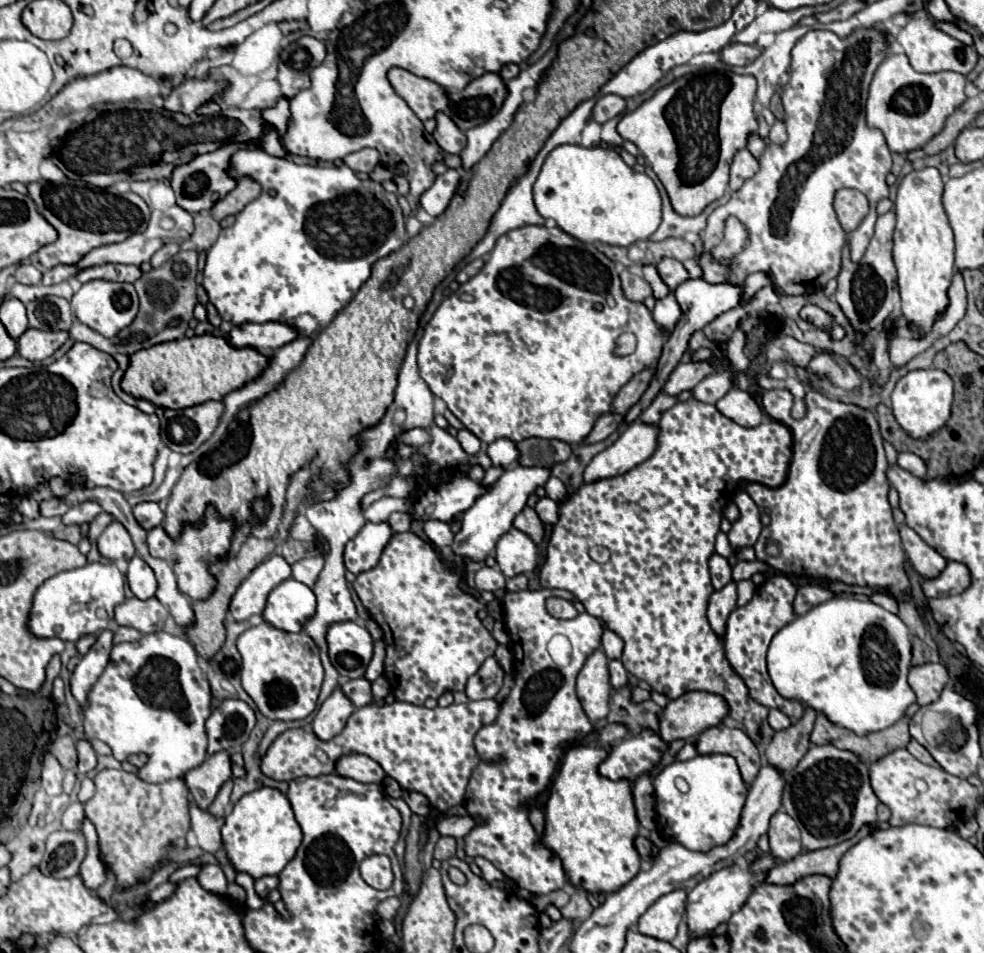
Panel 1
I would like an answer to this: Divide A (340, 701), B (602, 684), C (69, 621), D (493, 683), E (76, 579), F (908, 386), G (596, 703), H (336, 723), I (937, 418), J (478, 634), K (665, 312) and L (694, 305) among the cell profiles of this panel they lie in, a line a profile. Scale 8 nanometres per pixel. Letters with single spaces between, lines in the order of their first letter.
A H
B G
C E
D
F I
J
K
L

